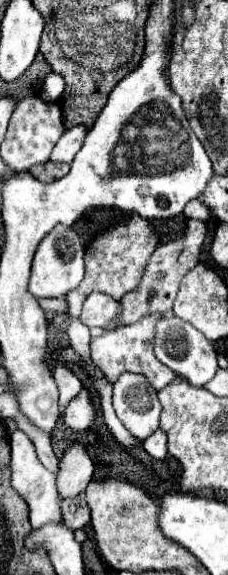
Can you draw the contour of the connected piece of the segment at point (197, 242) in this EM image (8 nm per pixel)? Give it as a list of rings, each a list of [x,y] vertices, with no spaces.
[[[187,219],[185,233],[183,233],[181,239],[175,239],[175,241],[159,245],[155,249],[155,253],[151,255],[151,261],[147,265],[147,271],[143,275],[141,285],[135,291],[127,293],[119,301],[121,309],[119,309],[115,321],[111,321],[109,325],[105,325],[105,331],[113,331],[113,329],[117,329],[121,325],[131,325],[131,323],[139,321],[141,317],[145,317],[147,313],[155,313],[155,311],[167,313],[167,311],[171,311],[173,301],[175,301],[177,291],[179,291],[181,279],[187,275],[187,271],[191,271],[199,263],[199,255],[201,255],[201,247],[203,247],[205,237],[207,237],[207,221]]]

